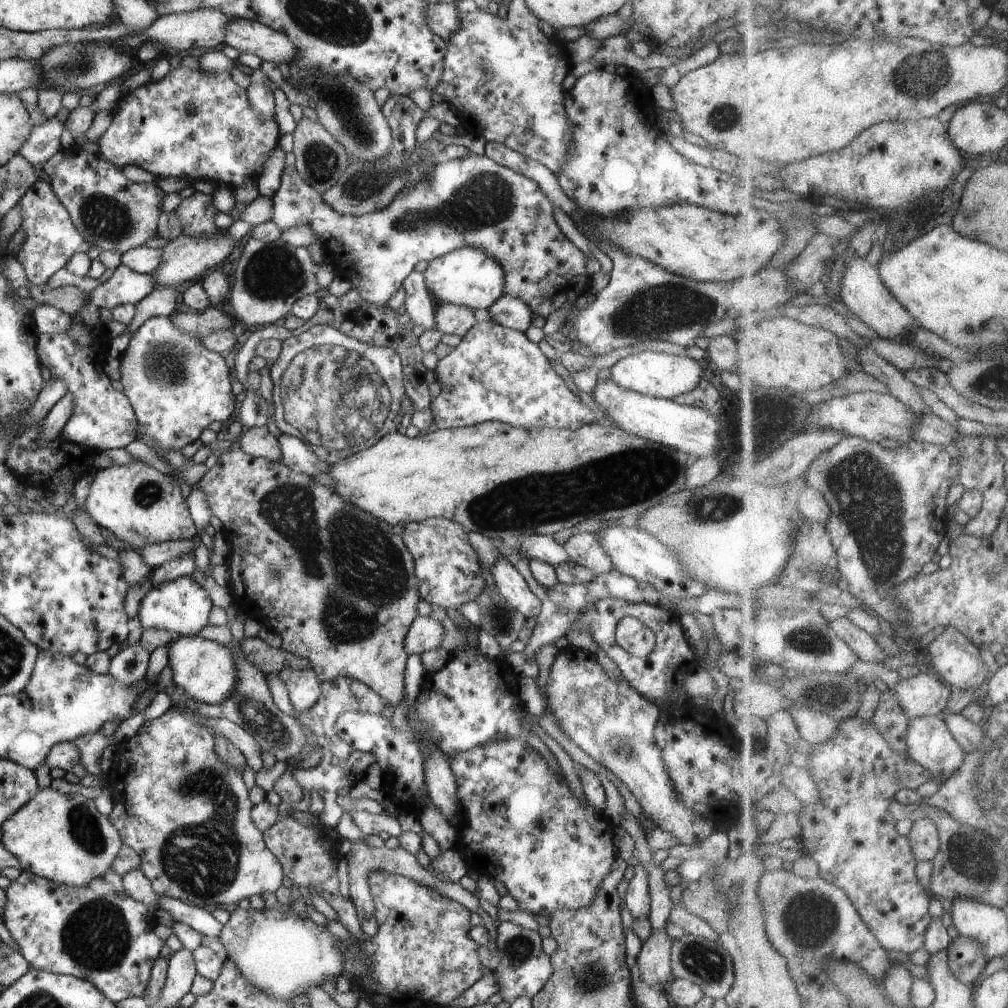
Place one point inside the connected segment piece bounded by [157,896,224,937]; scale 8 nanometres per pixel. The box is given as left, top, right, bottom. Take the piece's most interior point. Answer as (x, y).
(201, 920)

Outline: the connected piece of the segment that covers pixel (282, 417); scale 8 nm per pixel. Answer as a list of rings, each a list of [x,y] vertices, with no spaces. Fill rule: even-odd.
[[[316,325],[298,336],[288,337],[286,340],[283,340],[281,352],[270,368],[270,378],[273,382],[272,400],[274,403],[274,414],[272,416],[274,416],[276,426],[280,429],[281,434],[296,437],[296,440],[302,440],[320,460],[326,461],[328,464],[336,464],[338,460],[354,456],[360,450],[376,444],[386,434],[398,431],[400,420],[402,420],[402,416],[405,413],[402,408],[405,388],[401,356],[394,350],[390,350],[390,348],[362,344],[355,338],[350,338],[328,325]]]

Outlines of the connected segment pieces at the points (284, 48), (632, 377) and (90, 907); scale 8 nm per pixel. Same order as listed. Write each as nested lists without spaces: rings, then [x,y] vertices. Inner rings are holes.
[[[242,18],[231,19],[224,30],[224,44],[238,52],[250,53],[277,65],[294,63],[297,48],[280,30]]]
[[[642,351],[621,358],[611,366],[611,380],[624,390],[632,390],[644,396],[656,397],[659,399],[673,400],[676,396],[682,396],[692,392],[698,382],[703,379],[705,369],[702,361],[697,361],[686,355],[674,355],[658,351]]]
[[[114,870],[84,886],[61,886],[32,872],[22,871],[10,882],[6,892],[6,906],[2,918],[20,954],[31,967],[59,975],[72,975],[88,980],[114,1004],[130,997],[144,997],[148,990],[154,961],[165,942],[154,933],[156,917],[142,902],[126,894],[121,876]]]

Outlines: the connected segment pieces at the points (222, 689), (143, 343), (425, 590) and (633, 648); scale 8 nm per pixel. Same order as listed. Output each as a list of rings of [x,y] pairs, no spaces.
[[[198,635],[182,636],[168,645],[168,658],[167,671],[170,672],[174,684],[198,703],[221,705],[236,688],[238,670],[230,647]]]
[[[153,316],[144,321],[144,324],[133,332],[127,349],[119,357],[120,382],[122,392],[130,400],[134,409],[138,428],[136,428],[136,439],[154,446],[156,450],[176,452],[186,444],[200,438],[200,434],[214,422],[224,422],[234,413],[238,405],[236,396],[232,393],[232,375],[226,362],[225,355],[208,350],[202,346],[198,336],[180,332],[180,328],[172,322],[168,316]]]
[[[442,517],[404,525],[401,537],[414,559],[418,592],[421,600],[426,600],[431,606],[456,610],[460,604],[474,601],[484,592],[486,582],[482,576],[482,566],[479,566],[477,553],[472,548],[467,533],[460,523]]]
[[[624,617],[620,620],[616,628],[615,639],[628,654],[638,658],[648,656],[656,648],[652,629],[632,617]]]

